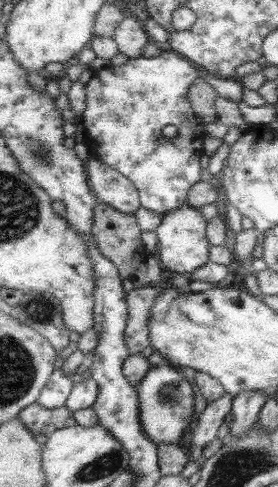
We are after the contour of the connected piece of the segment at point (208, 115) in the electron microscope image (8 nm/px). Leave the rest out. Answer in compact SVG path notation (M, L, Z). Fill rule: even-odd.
M199 77L189 89L188 99L203 125L215 124L218 120L216 100L218 92L205 79Z

